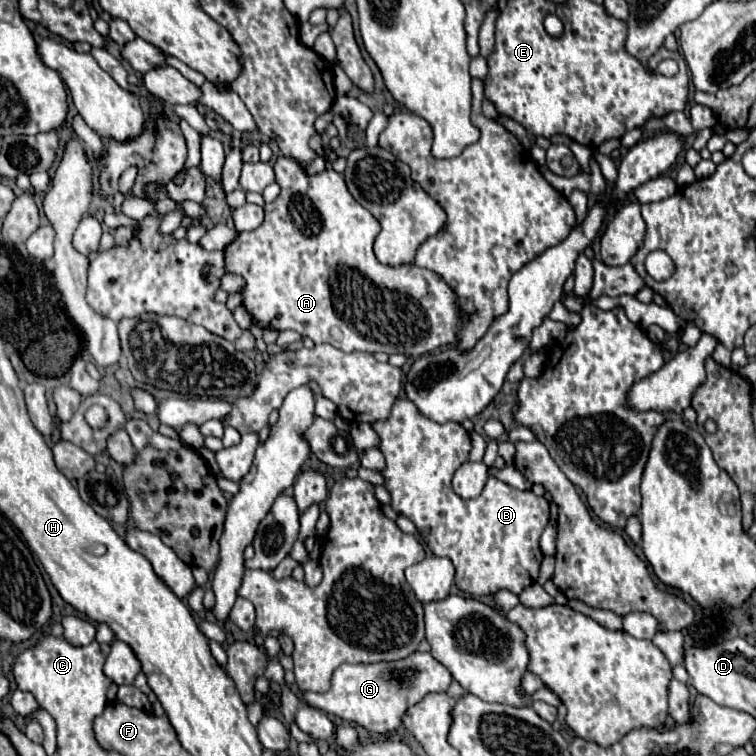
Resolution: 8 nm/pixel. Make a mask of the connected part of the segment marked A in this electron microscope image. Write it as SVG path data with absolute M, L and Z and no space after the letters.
M279 156L275 160L275 178L277 184L281 186L281 194L275 202L265 204L265 222L253 230L253 232L239 232L235 242L231 242L225 248L225 270L229 270L231 274L239 274L245 280L245 286L241 290L243 296L243 308L251 314L253 322L261 328L271 328L271 330L297 330L301 336L309 336L315 344L321 342L329 342L331 346L345 350L345 352L353 352L353 350L361 350L361 352L387 352L387 354L407 354L413 358L419 358L423 354L429 354L441 346L453 344L455 342L455 330L463 326L463 312L457 308L455 304L455 294L453 290L449 290L449 286L445 286L445 282L441 282L441 278L437 278L437 274L433 274L431 270L413 266L413 264L403 264L403 266L385 266L381 264L375 254L373 254L373 243L376 236L381 230L381 226L377 218L373 218L373 214L369 214L369 210L365 210L347 190L345 180L341 174L337 174L333 168L325 168L319 174L307 174L305 168L287 156Z

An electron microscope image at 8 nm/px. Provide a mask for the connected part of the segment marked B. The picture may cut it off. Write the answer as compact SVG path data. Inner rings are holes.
M401 396L391 410L389 420L375 422L375 432L381 438L381 452L385 454L387 468L383 470L385 488L391 494L391 506L399 514L407 516L419 530L421 538L429 544L435 556L445 556L453 562L457 570L455 584L459 590L469 592L473 596L493 594L501 588L521 594L523 588L531 586L539 575L539 564L543 560L539 548L539 536L549 524L549 502L543 496L535 496L531 490L517 490L509 484L499 480L487 480L481 494L471 500L463 500L461 496L453 494L451 478L453 472L467 462L469 456L469 434L457 422L437 424L425 418L417 406ZM429 458L435 458L435 464L429 464Z

